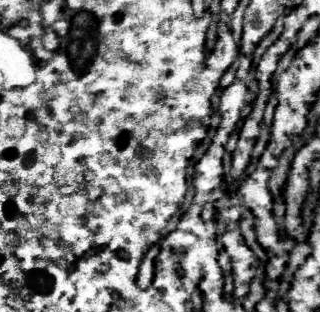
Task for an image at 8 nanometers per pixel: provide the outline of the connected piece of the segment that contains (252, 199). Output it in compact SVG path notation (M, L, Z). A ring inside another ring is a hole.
M258 168L245 179L240 188L242 204L256 210L259 217L266 217L266 214L272 217L273 200L267 188L270 174L270 170Z

